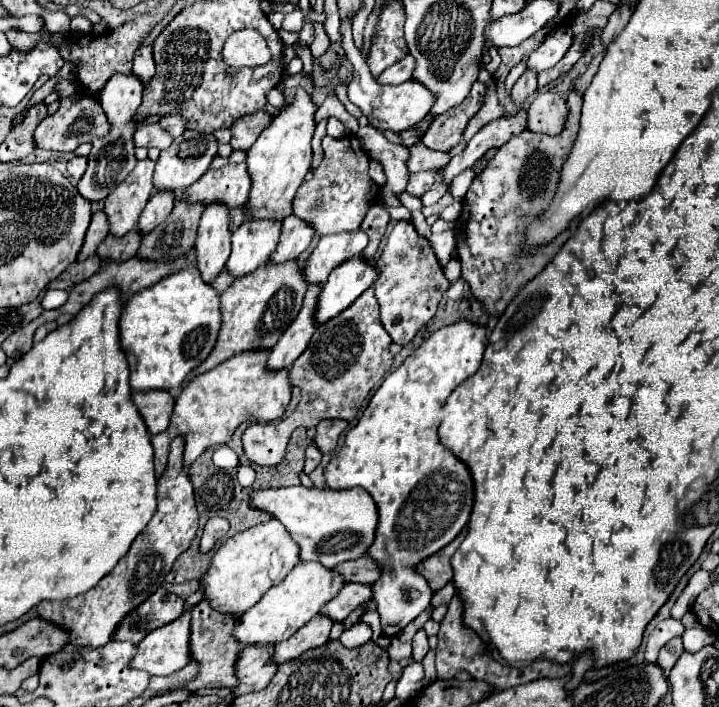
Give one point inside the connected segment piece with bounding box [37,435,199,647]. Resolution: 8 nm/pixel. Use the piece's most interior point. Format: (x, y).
(91, 617)

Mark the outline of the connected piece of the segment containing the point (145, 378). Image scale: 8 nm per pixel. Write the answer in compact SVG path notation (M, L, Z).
M197 267L181 269L129 299L119 331L135 391L181 387L187 375L209 357L221 331L219 299L215 287L203 281Z

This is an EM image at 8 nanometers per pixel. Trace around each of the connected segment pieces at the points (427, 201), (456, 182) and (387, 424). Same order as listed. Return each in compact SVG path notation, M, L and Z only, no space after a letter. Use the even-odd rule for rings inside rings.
M436 175L435 183L430 191L427 191L422 197L421 202L423 207L428 207L435 204L447 192L448 188L443 185L443 178L441 175Z
M465 171L465 173L459 173L455 179L453 179L453 185L449 187L449 191L453 193L453 197L455 197L455 201L461 201L461 197L467 193L467 189L469 189L469 185L473 183L473 179L475 179L475 171Z
M457 321L445 325L431 333L405 361L393 371L383 385L371 397L367 409L353 429L347 431L345 445L333 455L331 463L325 467L327 487L331 489L349 489L363 487L375 499L379 507L379 525L377 537L369 547L369 557L383 565L383 575L373 583L373 599L377 601L377 611L381 615L381 627L387 637L395 637L395 631L401 631L409 621L413 621L433 597L427 581L413 571L417 561L437 553L447 543L451 543L459 531L467 525L475 501L473 491L473 475L469 467L439 439L439 423L441 411L451 395L451 391L465 379L471 377L483 359L485 353L485 335L487 329L483 325L471 321Z

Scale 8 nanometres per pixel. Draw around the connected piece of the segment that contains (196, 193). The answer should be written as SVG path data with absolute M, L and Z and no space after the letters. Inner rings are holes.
M229 163L221 169L207 169L201 181L177 193L177 201L179 199L187 199L189 203L223 201L229 207L241 207L249 199L249 189L251 189L251 177L247 173L247 165Z

